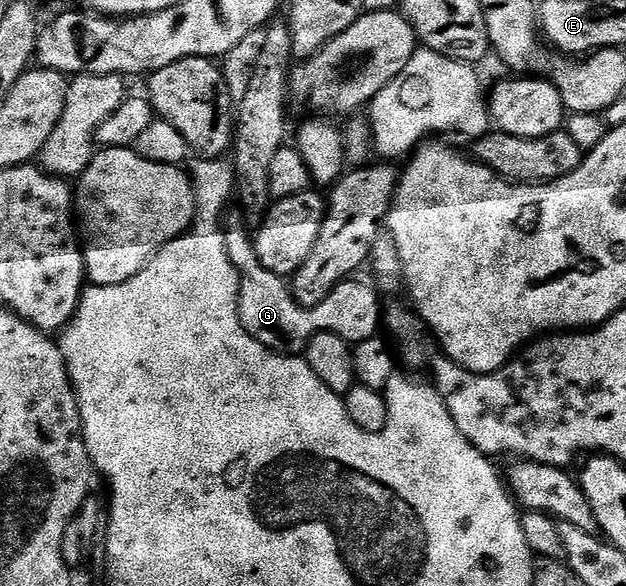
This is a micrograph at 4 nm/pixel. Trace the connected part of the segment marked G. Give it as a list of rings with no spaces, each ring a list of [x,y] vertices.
[[[227,215],[224,224],[226,227],[224,246],[228,250],[228,258],[232,262],[232,266],[236,266],[240,273],[238,323],[244,326],[244,330],[248,330],[248,334],[252,338],[256,338],[256,342],[260,342],[268,350],[282,353],[283,356],[296,356],[305,353],[310,344],[310,339],[317,332],[331,332],[350,341],[351,345],[358,344],[361,340],[375,339],[377,332],[374,331],[377,328],[379,331],[380,321],[384,316],[384,308],[383,305],[378,305],[379,293],[373,287],[370,289],[368,285],[361,284],[358,278],[344,280],[332,290],[332,294],[328,294],[328,298],[324,298],[324,302],[320,302],[314,308],[304,308],[294,301],[294,293],[290,291],[289,283],[283,277],[272,274],[272,270],[264,270],[264,266],[260,266],[260,262],[256,258],[253,235],[249,231],[246,233],[238,225],[237,218]]]

